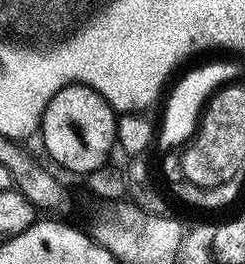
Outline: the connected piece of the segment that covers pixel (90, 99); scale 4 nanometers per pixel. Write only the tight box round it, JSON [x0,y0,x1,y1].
[41,85,116,175]

